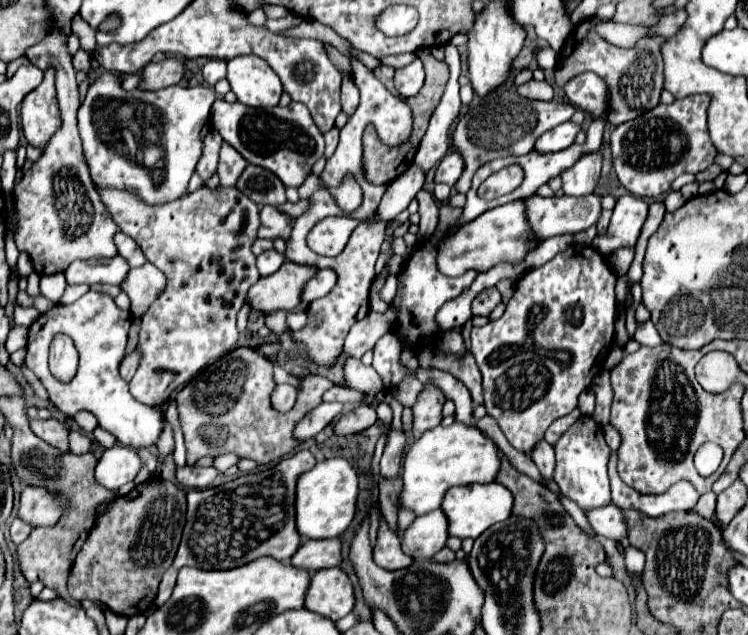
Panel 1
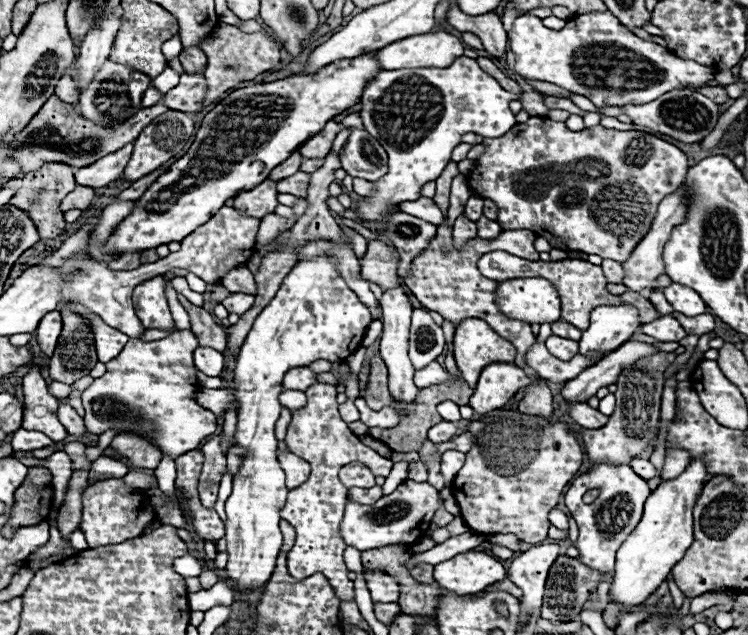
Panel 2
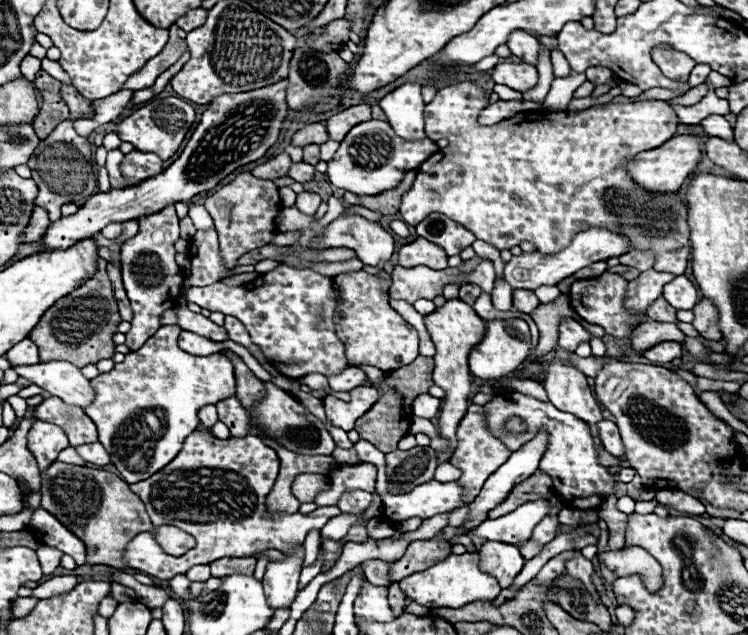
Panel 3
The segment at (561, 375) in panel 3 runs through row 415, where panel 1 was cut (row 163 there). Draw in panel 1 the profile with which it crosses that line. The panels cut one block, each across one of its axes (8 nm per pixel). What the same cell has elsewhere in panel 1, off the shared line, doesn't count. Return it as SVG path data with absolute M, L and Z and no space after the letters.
M588 152L588 156L580 156L570 168L566 168L562 178L562 192L570 196L584 196L592 194L594 186L600 178L602 168L602 156L600 152Z

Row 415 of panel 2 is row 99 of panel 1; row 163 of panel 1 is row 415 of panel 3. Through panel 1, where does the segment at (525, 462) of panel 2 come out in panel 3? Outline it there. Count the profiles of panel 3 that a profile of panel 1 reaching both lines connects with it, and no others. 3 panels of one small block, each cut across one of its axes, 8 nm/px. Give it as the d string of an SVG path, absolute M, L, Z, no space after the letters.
M472 404L468 408L468 412L464 414L464 418L460 420L456 438L458 438L458 446L450 458L450 464L454 464L456 468L462 470L462 476L458 478L458 484L462 486L462 502L470 504L480 494L486 478L492 472L496 472L496 468L500 468L500 464L504 464L504 460L508 460L512 450L506 448L506 444L500 438L490 434L490 430L486 426L486 412L482 406L476 406L476 404Z

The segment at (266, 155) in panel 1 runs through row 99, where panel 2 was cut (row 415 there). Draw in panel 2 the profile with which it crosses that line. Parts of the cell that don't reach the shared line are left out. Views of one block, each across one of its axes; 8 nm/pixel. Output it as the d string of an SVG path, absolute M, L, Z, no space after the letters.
M230 384L230 388L228 388L228 390L222 390L222 388L218 388L218 390L202 388L200 392L196 392L196 394L194 394L194 400L196 400L200 406L204 406L204 408L212 410L216 416L224 416L224 412L228 410L228 406L230 406L230 404L236 408L236 400L234 400L234 386L232 386L232 384Z

